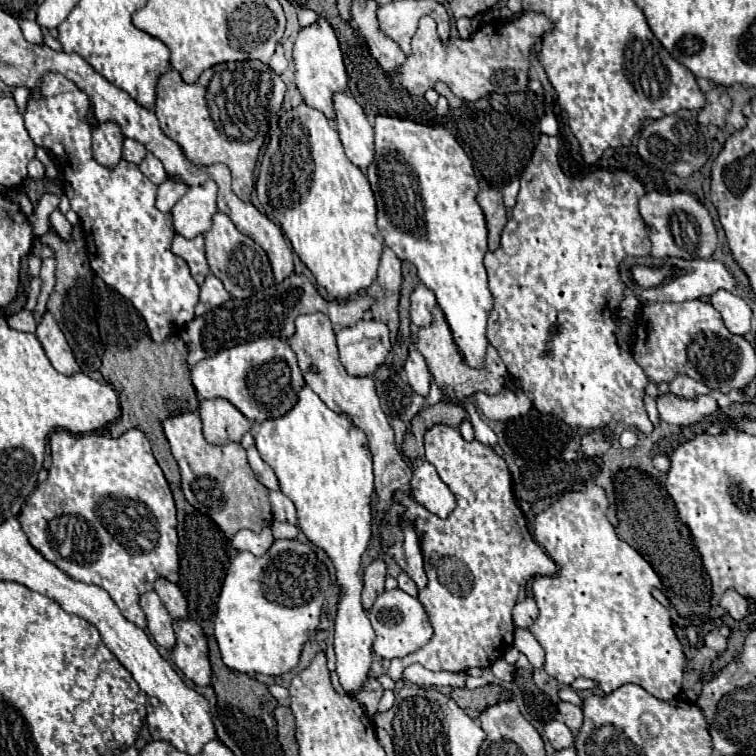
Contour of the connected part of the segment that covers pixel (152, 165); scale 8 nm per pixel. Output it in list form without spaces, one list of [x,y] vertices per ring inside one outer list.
[[[147,153],[147,157],[139,163],[139,169],[155,185],[159,185],[159,183],[163,183],[167,179],[167,173],[165,173],[161,161],[155,155],[151,155],[151,153]]]

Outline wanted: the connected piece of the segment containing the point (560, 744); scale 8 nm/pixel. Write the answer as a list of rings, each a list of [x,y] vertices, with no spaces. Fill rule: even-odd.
[[[561,721],[547,723],[547,727],[543,731],[545,731],[545,737],[549,739],[549,743],[553,745],[553,749],[567,749],[573,745],[573,735],[571,735],[569,727]]]

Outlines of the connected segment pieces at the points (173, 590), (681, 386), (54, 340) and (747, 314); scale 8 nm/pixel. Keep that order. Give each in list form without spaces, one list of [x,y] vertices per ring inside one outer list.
[[[159,577],[155,581],[155,593],[161,597],[161,601],[167,607],[171,617],[175,617],[175,619],[185,619],[187,617],[187,601],[185,601],[181,589],[175,583]]]
[[[679,375],[671,381],[671,393],[689,399],[689,397],[695,397],[695,395],[709,395],[709,393],[713,393],[713,389],[709,389],[705,383],[697,381],[693,377]]]
[[[49,313],[43,315],[41,323],[37,325],[37,333],[35,335],[39,337],[39,341],[41,341],[45,353],[49,357],[49,361],[51,361],[51,365],[59,373],[75,375],[75,373],[81,371],[77,361],[75,361],[75,357],[73,357],[73,351],[69,349],[69,345],[65,341],[65,335],[61,333],[61,329],[57,327],[55,319]]]
[[[715,291],[711,295],[711,305],[721,313],[725,327],[735,335],[747,335],[751,329],[751,307],[737,295],[729,291]]]

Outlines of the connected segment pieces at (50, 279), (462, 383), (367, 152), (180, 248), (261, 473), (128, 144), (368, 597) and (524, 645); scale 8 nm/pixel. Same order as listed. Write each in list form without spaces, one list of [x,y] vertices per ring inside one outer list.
[[[45,259],[43,265],[41,265],[41,279],[43,279],[43,289],[41,289],[41,295],[37,299],[37,307],[35,311],[39,315],[43,315],[47,309],[45,309],[45,303],[53,291],[53,285],[55,285],[55,261],[53,259]]]
[[[437,305],[433,307],[433,323],[429,327],[421,327],[419,329],[419,341],[415,343],[415,347],[425,357],[427,365],[429,365],[429,371],[431,371],[431,375],[435,379],[435,385],[439,385],[439,389],[447,397],[465,399],[469,395],[475,395],[477,391],[487,393],[487,395],[497,395],[503,389],[503,385],[507,383],[507,379],[509,379],[507,369],[503,367],[503,361],[499,359],[499,355],[497,355],[493,345],[487,345],[483,367],[475,369],[475,367],[469,367],[465,363],[463,355],[459,353],[459,349],[457,349],[457,345],[453,341],[453,335],[451,335],[451,329],[447,325],[447,319],[445,319],[443,311]]]
[[[335,93],[333,109],[335,109],[335,119],[333,119],[335,129],[339,131],[347,157],[359,169],[365,171],[375,155],[373,127],[367,115],[363,113],[363,109],[359,107],[359,103],[353,99],[351,93]]]
[[[175,235],[173,253],[187,261],[193,279],[201,285],[205,281],[205,277],[209,275],[209,265],[207,265],[207,259],[205,259],[203,235],[197,235],[195,239],[183,239],[181,235]]]
[[[249,447],[247,449],[247,455],[249,455],[249,465],[255,473],[255,477],[267,487],[267,489],[279,489],[279,483],[277,483],[277,477],[273,473],[273,469],[259,457],[257,449],[255,447]]]
[[[125,139],[125,145],[123,145],[123,159],[129,161],[129,163],[139,163],[143,157],[145,157],[145,147],[139,143],[139,141],[133,141],[133,139]]]
[[[377,559],[371,565],[365,567],[365,589],[363,589],[363,607],[369,609],[379,593],[385,591],[385,577],[387,577],[387,565],[385,561]]]
[[[517,629],[513,645],[531,661],[533,669],[543,669],[543,665],[545,665],[545,651],[539,645],[539,641],[531,635],[531,631]]]

